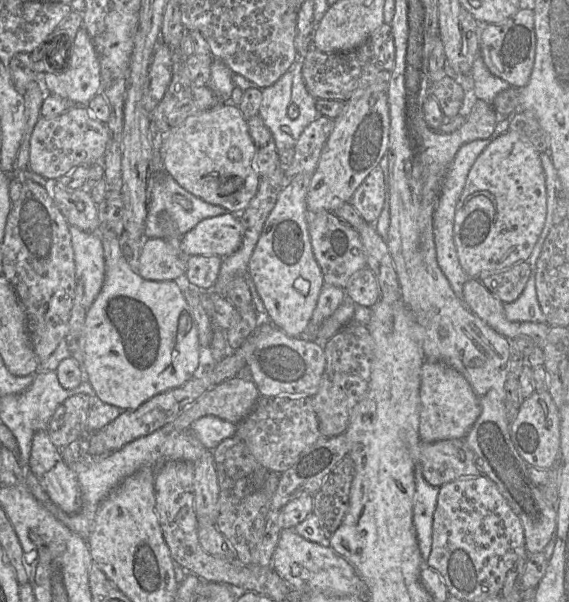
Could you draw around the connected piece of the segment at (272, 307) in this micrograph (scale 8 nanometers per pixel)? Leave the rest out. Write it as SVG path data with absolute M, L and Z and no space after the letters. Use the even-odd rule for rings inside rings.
M300 173L289 180L278 194L249 259L247 275L253 281L269 322L290 337L304 337L316 307L324 279L315 260L306 220L306 196L313 174ZM297 278L307 280L309 292L302 295L294 289Z

